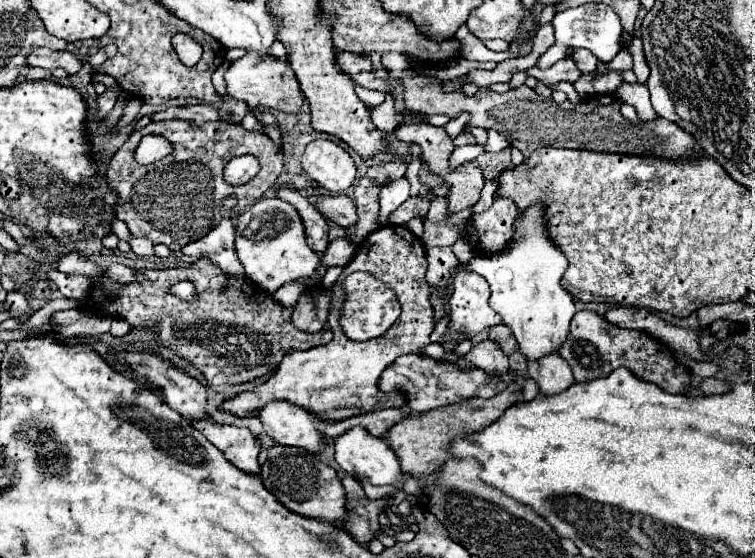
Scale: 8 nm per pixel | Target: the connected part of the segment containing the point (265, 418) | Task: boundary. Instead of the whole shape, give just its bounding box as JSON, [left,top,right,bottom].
[259,401,325,453]

